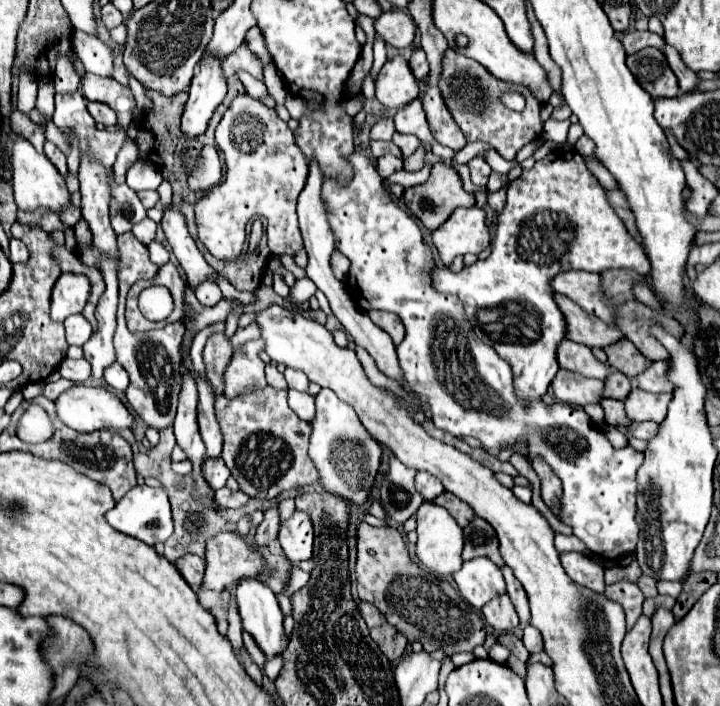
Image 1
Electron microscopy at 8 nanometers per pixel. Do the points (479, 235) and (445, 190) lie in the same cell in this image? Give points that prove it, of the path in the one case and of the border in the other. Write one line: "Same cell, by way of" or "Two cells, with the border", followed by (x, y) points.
Two cells, with the border (431, 231), (436, 230), (443, 222), (446, 222), (447, 218), (457, 208), (476, 206)

